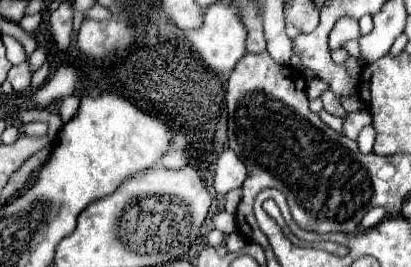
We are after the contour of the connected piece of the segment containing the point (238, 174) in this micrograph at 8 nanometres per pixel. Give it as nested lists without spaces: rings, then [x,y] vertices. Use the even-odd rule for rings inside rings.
[[[224,151],[218,157],[216,163],[216,177],[214,177],[214,189],[218,195],[226,195],[232,189],[242,187],[246,179],[246,167],[244,163],[234,155],[234,151]]]

